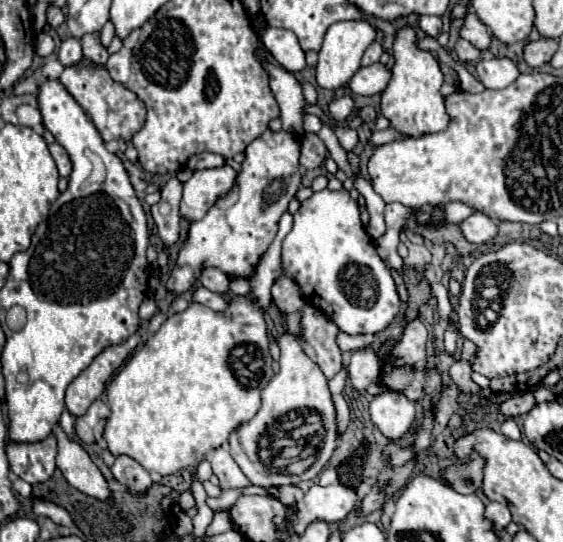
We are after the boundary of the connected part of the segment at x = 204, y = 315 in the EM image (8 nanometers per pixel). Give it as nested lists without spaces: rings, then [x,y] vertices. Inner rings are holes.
[[[285,211],[279,221],[275,241],[257,263],[257,273],[253,273],[253,277],[249,279],[251,293],[247,297],[233,295],[227,303],[229,309],[225,313],[217,313],[209,307],[203,307],[201,303],[189,303],[185,311],[169,315],[161,329],[147,339],[143,349],[133,353],[131,359],[119,369],[119,373],[107,385],[111,417],[107,419],[103,437],[111,453],[129,455],[147,471],[171,475],[179,469],[195,467],[203,459],[203,455],[207,455],[207,451],[227,443],[229,433],[239,425],[239,421],[249,421],[259,411],[259,393],[273,377],[273,359],[269,355],[269,331],[265,313],[271,305],[271,285],[283,269],[281,243],[291,227],[293,217],[289,211]]]

